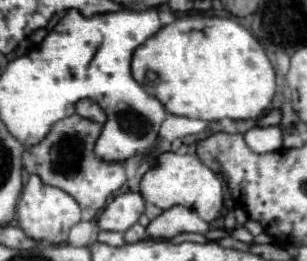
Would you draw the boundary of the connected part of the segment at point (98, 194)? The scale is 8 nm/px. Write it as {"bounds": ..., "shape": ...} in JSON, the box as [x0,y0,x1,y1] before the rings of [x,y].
{"bounds":[22,115,126,211],"shape":[[[80,115],[64,117],[52,125],[52,131],[48,131],[48,135],[40,143],[24,151],[24,157],[22,157],[24,169],[30,175],[38,175],[44,185],[58,187],[68,195],[72,195],[78,201],[82,211],[100,211],[106,205],[106,199],[114,191],[118,191],[126,181],[124,163],[96,159],[94,143],[100,131],[102,131],[102,125],[86,117],[80,117]]]}

